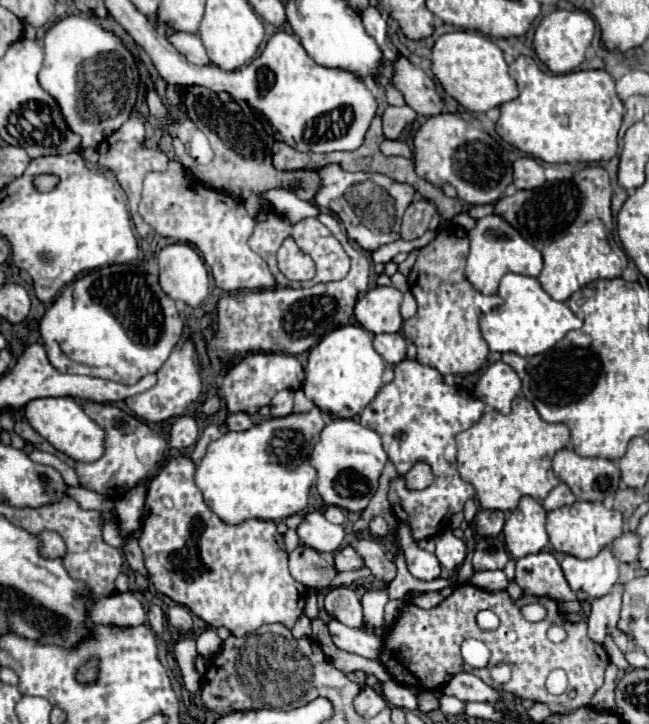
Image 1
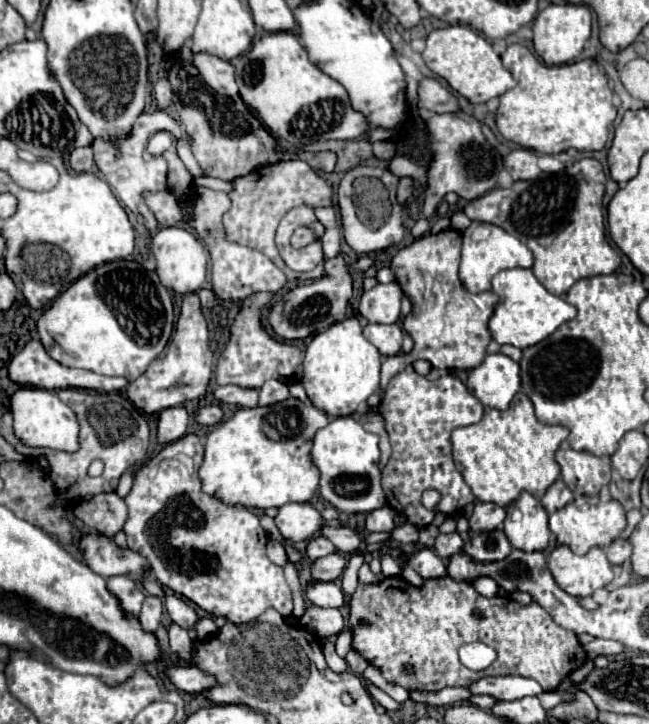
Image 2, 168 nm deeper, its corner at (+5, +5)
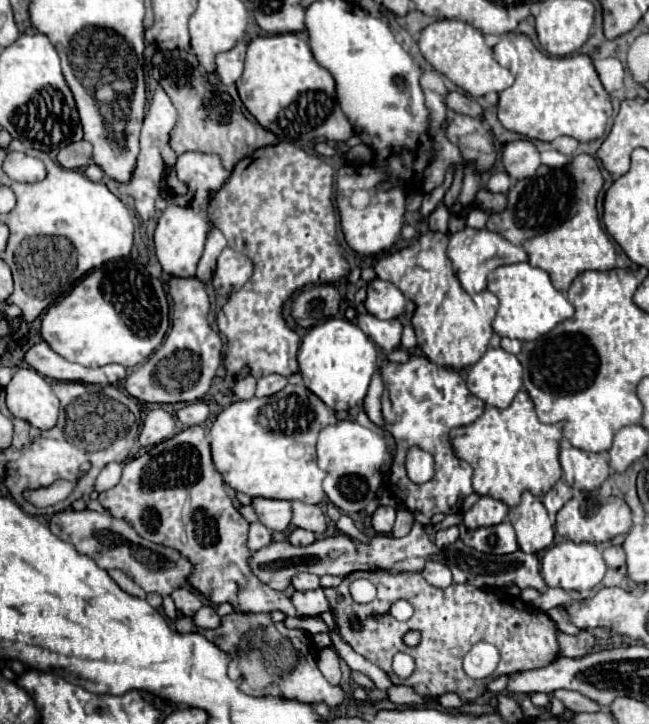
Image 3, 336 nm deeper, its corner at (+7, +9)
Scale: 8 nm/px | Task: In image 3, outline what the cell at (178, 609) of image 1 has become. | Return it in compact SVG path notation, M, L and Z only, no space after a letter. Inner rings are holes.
M181 587L181 589L173 591L171 597L173 597L177 609L181 609L183 615L187 615L187 617L193 617L195 611L203 605L201 599L199 599L199 595L193 589L189 589L189 587Z

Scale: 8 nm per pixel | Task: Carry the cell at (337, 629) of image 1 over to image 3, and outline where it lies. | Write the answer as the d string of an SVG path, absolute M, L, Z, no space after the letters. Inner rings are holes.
M321 587L313 589L313 591L295 591L291 595L291 601L301 617L307 617L307 615L315 617L323 611L329 611L329 603L327 603Z

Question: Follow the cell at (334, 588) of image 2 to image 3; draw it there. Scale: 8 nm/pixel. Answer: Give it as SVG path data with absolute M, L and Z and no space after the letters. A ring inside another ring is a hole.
M297 573L297 575L291 579L291 585L293 585L297 591L317 589L317 587L319 587L319 577L317 577L317 575L311 575L311 573Z

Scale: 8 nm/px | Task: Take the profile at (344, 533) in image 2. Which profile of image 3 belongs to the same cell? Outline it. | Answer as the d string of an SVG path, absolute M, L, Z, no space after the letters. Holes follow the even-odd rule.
M291 501L291 507L293 507L293 517L291 517L293 527L313 531L315 535L325 533L327 519L325 519L323 511L319 509L319 505L309 505L303 501Z

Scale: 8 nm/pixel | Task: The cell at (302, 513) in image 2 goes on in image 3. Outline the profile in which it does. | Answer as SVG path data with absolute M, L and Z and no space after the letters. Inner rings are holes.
M253 497L251 507L255 509L259 523L269 527L271 531L283 531L289 527L289 519L291 519L291 503L289 501Z

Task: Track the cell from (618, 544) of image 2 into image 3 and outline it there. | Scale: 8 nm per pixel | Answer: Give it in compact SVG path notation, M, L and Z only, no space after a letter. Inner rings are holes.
M611 545L603 551L603 559L607 567L623 567L625 565L625 551L621 545Z

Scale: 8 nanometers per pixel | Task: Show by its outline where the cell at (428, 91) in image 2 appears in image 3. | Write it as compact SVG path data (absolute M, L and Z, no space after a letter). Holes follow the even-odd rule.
M459 91L449 93L447 107L453 109L455 113L463 113L463 115L469 115L473 119L483 119L483 107L475 99L467 97L465 93L459 93Z

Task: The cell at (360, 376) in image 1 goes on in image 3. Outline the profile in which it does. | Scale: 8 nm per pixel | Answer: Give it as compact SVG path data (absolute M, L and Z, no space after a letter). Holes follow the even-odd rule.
M331 317L305 335L297 361L305 387L309 387L309 391L313 391L327 407L343 411L363 403L369 379L377 369L377 349L357 323L343 317Z

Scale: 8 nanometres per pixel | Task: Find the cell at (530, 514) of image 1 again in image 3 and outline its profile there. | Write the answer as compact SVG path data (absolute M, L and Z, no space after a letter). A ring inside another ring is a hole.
M525 491L521 503L509 511L507 519L515 527L521 551L537 553L551 547L555 531L539 497L533 497L529 491Z

